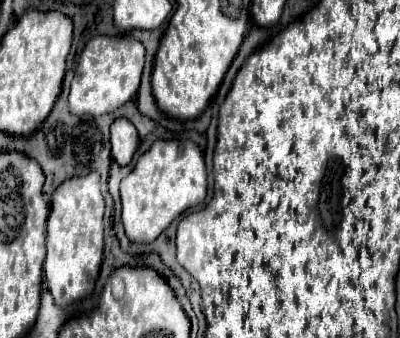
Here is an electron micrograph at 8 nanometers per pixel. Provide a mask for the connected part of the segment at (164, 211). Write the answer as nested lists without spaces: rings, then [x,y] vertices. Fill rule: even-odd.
[[[156,141],[122,179],[122,223],[132,243],[152,243],[180,213],[206,199],[206,165],[196,143]]]

